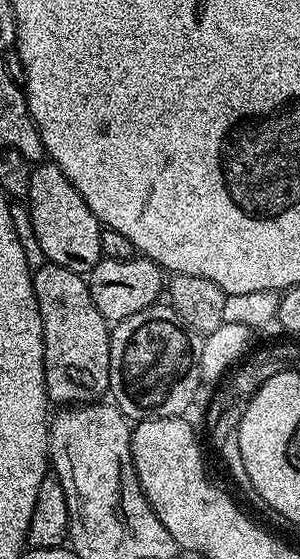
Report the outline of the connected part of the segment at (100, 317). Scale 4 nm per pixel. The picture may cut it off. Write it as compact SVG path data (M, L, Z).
M40 262L31 280L43 326L43 368L47 397L55 405L82 405L102 400L109 391L109 320L93 305L84 276L56 263Z

